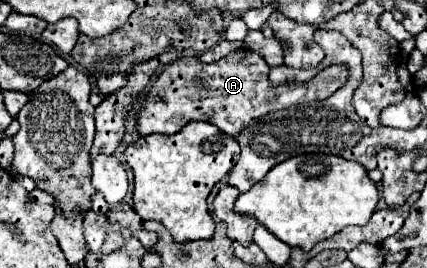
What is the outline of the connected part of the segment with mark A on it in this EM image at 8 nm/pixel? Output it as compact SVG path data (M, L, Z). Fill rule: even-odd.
M248 48L230 52L228 56L212 64L198 62L198 58L180 58L168 64L162 74L154 78L152 90L144 92L146 100L136 116L138 134L170 136L182 130L182 126L190 120L202 120L218 126L224 134L238 138L238 134L250 124L250 120L258 120L260 116L274 110L302 104L306 102L306 98L324 100L332 92L336 92L348 78L344 66L328 66L308 82L272 86L272 82L268 80L268 72L270 66L266 64L266 60Z

